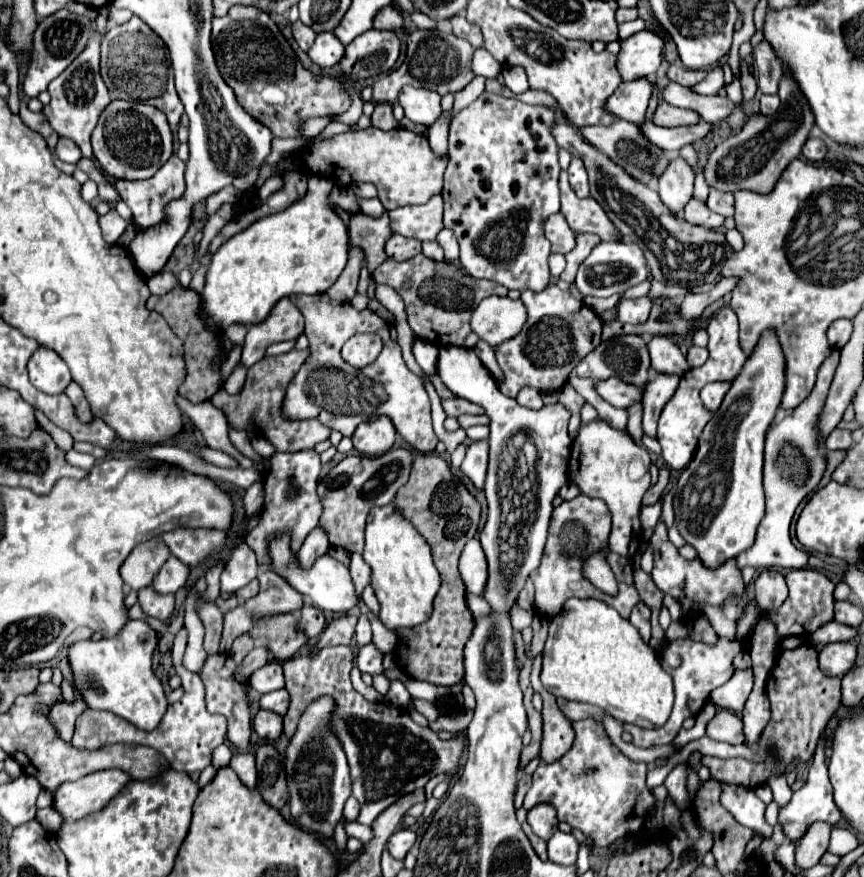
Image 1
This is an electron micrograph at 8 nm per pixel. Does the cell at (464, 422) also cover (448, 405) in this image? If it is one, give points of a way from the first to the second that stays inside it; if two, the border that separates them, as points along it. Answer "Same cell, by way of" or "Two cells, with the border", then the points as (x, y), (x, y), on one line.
Two cells, with the border (458, 417), (463, 414), (483, 415), (484, 413)

